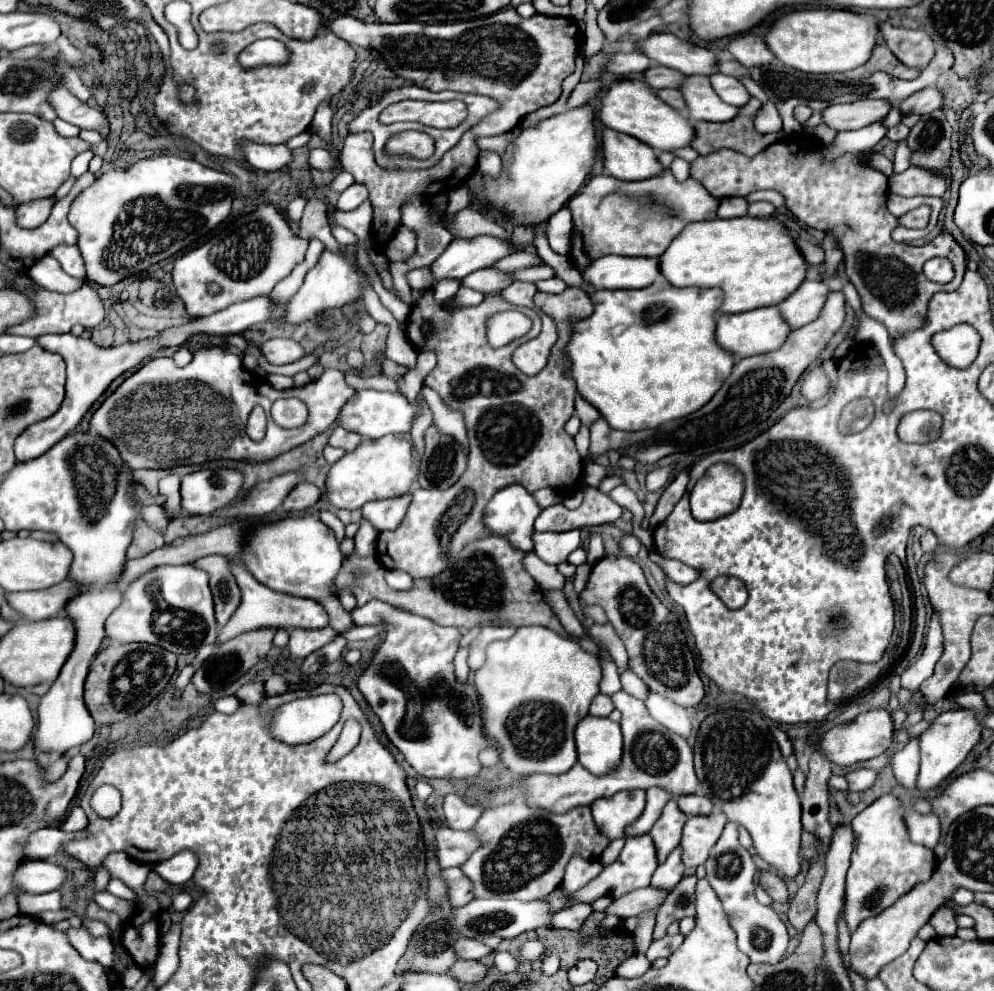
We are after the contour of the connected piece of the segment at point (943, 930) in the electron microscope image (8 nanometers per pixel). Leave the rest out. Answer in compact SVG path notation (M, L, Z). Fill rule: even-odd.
M942 907L930 919L930 925L936 929L938 937L952 937L956 933L956 929L958 929L958 925L956 925L956 911L952 907Z

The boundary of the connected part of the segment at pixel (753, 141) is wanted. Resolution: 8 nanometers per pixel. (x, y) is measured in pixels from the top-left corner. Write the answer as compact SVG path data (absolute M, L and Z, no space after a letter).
M752 97L748 101L748 105L744 105L740 109L740 113L736 115L736 119L732 119L732 121L728 121L724 125L722 123L694 123L694 127L696 127L696 139L694 139L692 147L700 155L710 155L712 151L718 151L718 149L732 149L732 151L738 151L738 153L744 153L744 155L752 153L750 157L754 157L756 153L764 151L768 145L780 141L780 137L766 137L766 135L762 135L762 133L758 133L754 129L754 117L756 117L758 109L760 109L760 101L756 97Z

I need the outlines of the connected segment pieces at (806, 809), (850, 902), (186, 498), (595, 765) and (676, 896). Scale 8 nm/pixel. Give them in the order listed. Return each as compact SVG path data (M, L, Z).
M816 749L810 757L810 773L806 777L806 789L802 795L802 827L812 835L816 835L824 843L824 849L828 849L832 837L832 825L828 821L828 777L832 775L830 767L832 763L824 757L822 751Z
M890 793L858 813L852 819L852 829L856 843L846 877L846 919L850 931L854 931L864 919L878 915L896 903L898 897L908 893L916 883L928 881L936 867L934 851L910 841L902 815L902 801Z
M202 469L182 477L182 509L188 515L210 515L232 503L242 487L242 473L234 469Z
M586 715L576 727L578 761L594 775L604 775L618 767L622 759L620 725L608 717Z
M696 875L684 877L668 895L668 899L662 903L662 907L656 913L656 927L654 927L654 939L660 939L666 935L666 929L672 921L680 921L686 915L696 915L696 903L694 903L694 889L696 889Z

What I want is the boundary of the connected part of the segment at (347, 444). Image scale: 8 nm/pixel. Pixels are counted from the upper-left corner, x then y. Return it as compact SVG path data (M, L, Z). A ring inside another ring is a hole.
M336 427L336 429L332 431L328 443L330 443L332 447L342 447L342 449L346 449L346 451L354 451L354 449L360 445L360 441L362 441L362 437L360 437L358 433L350 433L350 431L342 429L342 427Z

